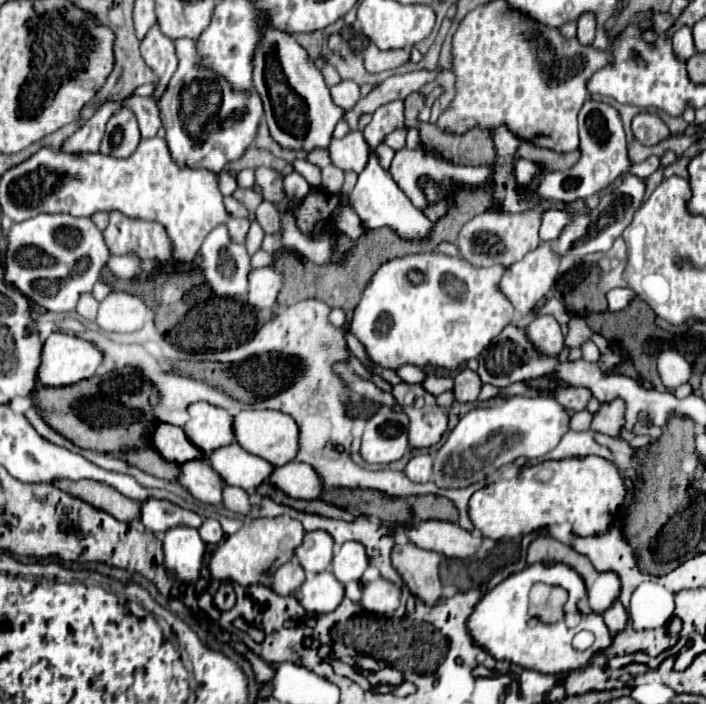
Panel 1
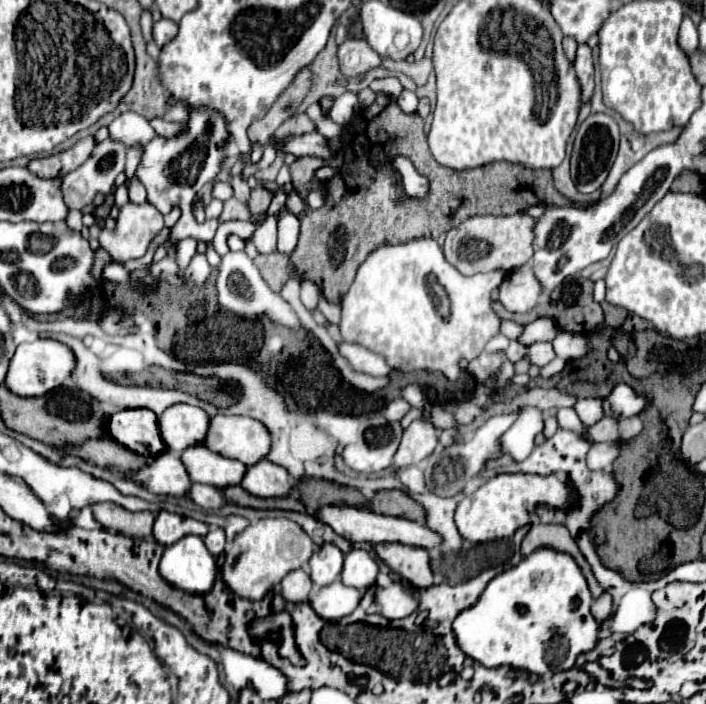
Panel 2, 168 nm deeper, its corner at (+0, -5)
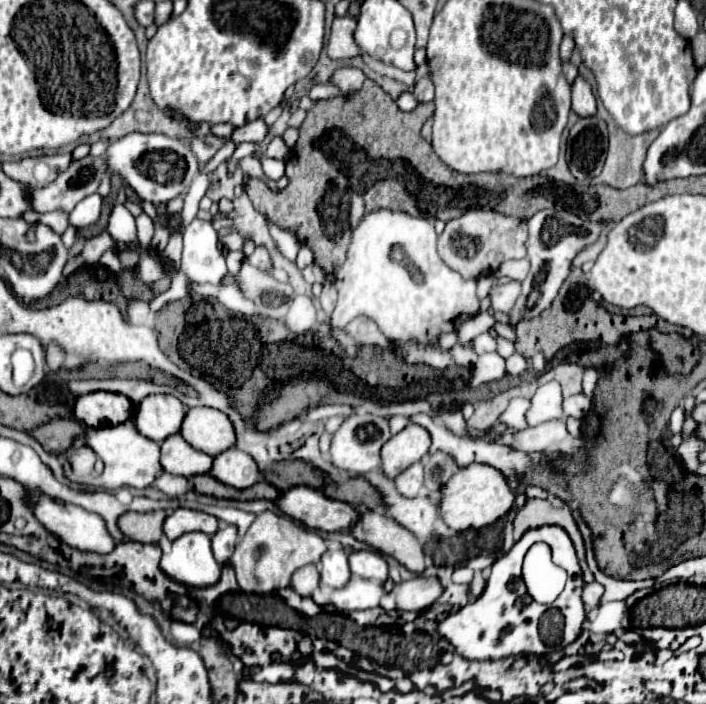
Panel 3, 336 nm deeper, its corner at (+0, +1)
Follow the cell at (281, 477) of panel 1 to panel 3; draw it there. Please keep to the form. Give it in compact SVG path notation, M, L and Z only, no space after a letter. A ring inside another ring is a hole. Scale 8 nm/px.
M236 447L228 449L228 453L220 453L214 457L210 475L236 489L248 489L260 481L260 469L256 461Z

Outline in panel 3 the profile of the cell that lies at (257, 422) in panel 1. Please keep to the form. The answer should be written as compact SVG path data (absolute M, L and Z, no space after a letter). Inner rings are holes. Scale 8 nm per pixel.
M210 407L188 409L180 435L208 455L220 455L236 445L236 429L230 417Z

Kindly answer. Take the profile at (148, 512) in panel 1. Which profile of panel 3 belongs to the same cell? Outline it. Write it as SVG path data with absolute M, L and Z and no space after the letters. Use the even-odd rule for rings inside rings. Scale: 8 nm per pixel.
M176 509L172 515L164 519L164 535L174 541L180 535L188 531L202 531L202 533L216 533L218 529L218 519L202 513L202 511L192 511L192 509Z

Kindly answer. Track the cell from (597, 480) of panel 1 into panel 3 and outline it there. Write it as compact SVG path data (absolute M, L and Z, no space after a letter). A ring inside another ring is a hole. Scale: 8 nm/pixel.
M470 465L460 469L448 481L448 485L442 487L440 511L446 525L454 529L456 533L462 533L462 531L480 529L480 527L496 523L514 507L514 499L516 499L516 493L508 487L508 481L502 471L490 465Z

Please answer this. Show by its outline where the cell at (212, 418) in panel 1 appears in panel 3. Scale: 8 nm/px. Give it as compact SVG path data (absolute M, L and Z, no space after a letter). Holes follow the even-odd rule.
M150 395L136 405L132 423L144 437L164 441L168 435L180 433L186 417L184 403L172 395Z

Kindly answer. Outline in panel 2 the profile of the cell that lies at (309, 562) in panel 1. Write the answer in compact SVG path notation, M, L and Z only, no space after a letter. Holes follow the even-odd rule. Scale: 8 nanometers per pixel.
M330 543L322 545L318 551L314 551L310 559L312 581L320 587L326 587L340 575L342 563L344 563L344 553L336 545L330 545Z

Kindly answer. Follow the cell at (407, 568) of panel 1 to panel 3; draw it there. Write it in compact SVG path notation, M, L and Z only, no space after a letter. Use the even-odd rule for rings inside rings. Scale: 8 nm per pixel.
M364 511L362 519L352 527L352 535L376 551L394 557L408 571L422 573L426 569L424 551L416 537L400 523L380 515L378 511Z

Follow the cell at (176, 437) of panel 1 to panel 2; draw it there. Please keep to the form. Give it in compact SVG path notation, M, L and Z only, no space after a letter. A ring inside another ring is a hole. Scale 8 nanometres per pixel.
M122 409L114 415L110 415L108 419L108 435L120 443L122 447L136 451L140 455L158 455L166 449L166 445L160 439L160 431L158 431L158 421L156 415L150 409Z

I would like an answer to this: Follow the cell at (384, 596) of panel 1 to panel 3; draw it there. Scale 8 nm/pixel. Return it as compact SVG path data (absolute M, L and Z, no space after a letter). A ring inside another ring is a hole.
M414 577L410 581L402 581L394 587L396 607L402 611L424 611L428 609L442 593L442 585L434 577Z

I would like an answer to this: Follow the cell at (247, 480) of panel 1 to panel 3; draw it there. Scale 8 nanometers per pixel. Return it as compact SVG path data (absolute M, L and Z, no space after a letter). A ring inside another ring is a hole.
M182 435L168 437L168 441L162 441L160 447L162 447L160 463L164 465L166 473L196 477L196 475L206 475L212 469L214 457L194 449L188 441L184 441Z

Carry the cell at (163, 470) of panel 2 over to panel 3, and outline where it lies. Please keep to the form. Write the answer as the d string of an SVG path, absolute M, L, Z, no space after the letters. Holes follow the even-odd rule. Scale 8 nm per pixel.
M126 421L124 425L116 425L112 429L88 429L88 437L84 441L88 441L88 447L94 453L98 453L98 457L104 463L104 471L90 481L96 487L118 489L128 485L128 487L144 489L144 487L152 487L154 481L164 473L160 465L160 443L144 437L130 421Z

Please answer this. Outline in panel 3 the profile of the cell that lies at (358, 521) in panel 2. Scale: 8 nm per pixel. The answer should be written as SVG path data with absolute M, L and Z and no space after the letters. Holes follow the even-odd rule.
M292 487L280 495L276 505L296 521L320 531L350 531L360 519L360 511L344 501L326 497L318 489Z

